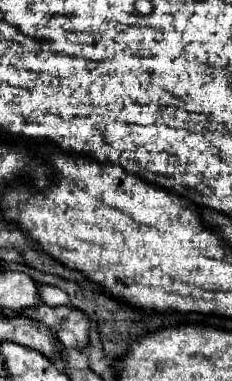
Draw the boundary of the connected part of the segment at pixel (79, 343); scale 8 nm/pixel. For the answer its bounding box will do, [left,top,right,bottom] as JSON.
[20,306,88,348]

